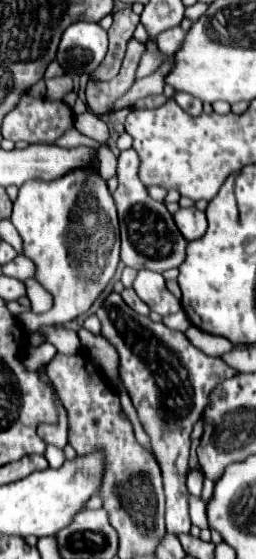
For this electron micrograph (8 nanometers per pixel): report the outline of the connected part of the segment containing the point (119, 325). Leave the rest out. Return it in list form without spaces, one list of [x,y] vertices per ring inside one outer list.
[[[109,293],[101,303],[97,317],[101,321],[101,335],[119,353],[119,375],[127,387],[133,407],[145,433],[151,439],[153,453],[159,461],[167,497],[165,523],[167,531],[179,535],[187,533],[191,527],[189,519],[189,491],[187,491],[187,471],[189,471],[189,447],[191,431],[197,419],[203,415],[213,387],[229,377],[239,375],[219,357],[209,357],[197,349],[185,333],[169,329],[163,323],[155,323],[149,317],[141,317],[125,305],[119,293]]]

